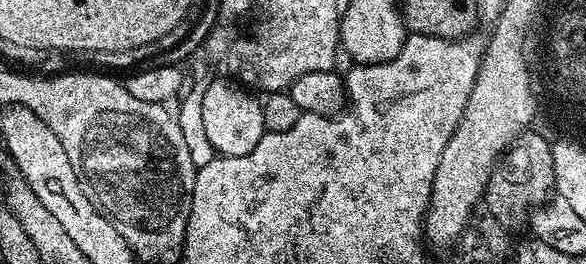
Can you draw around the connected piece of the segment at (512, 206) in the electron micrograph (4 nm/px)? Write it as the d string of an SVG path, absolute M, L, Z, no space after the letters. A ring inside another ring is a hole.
M527 132L508 147L496 163L485 188L483 205L490 213L505 225L508 232L513 232L520 225L529 221L533 210L543 207L553 193L556 177L552 159L552 142L540 134Z

